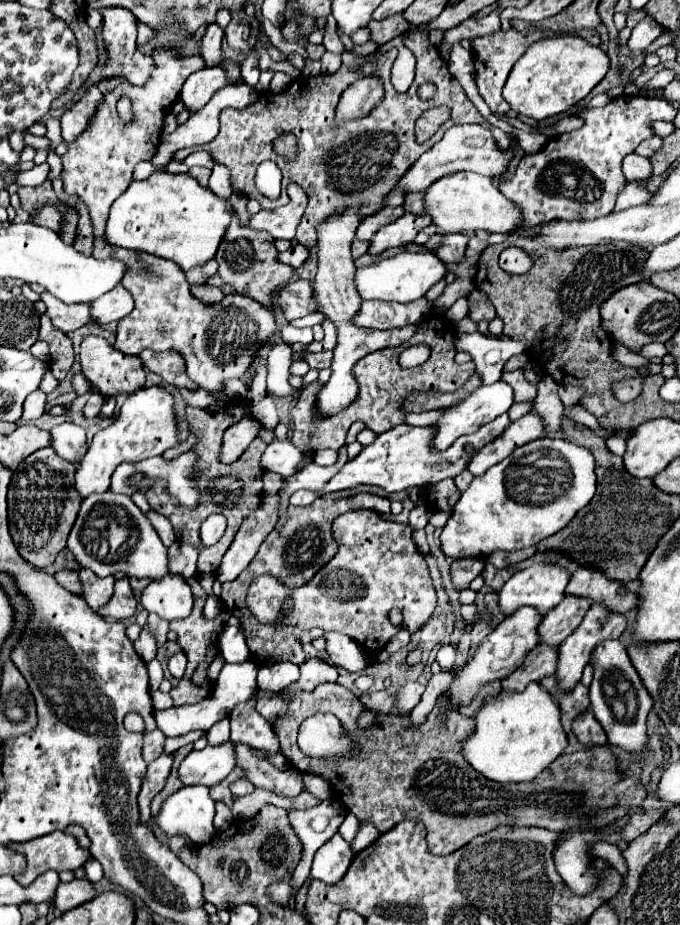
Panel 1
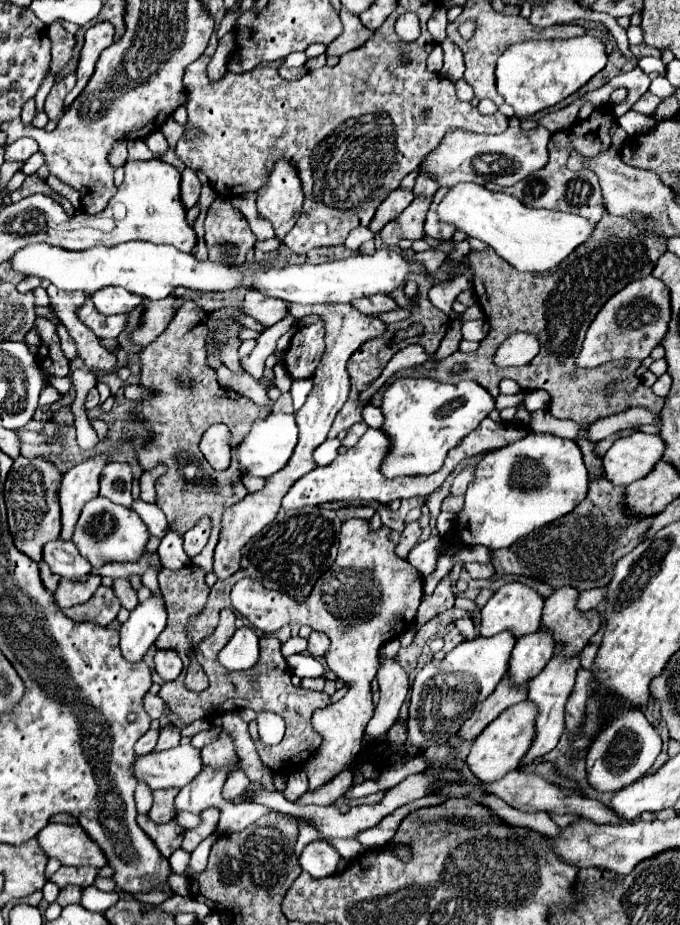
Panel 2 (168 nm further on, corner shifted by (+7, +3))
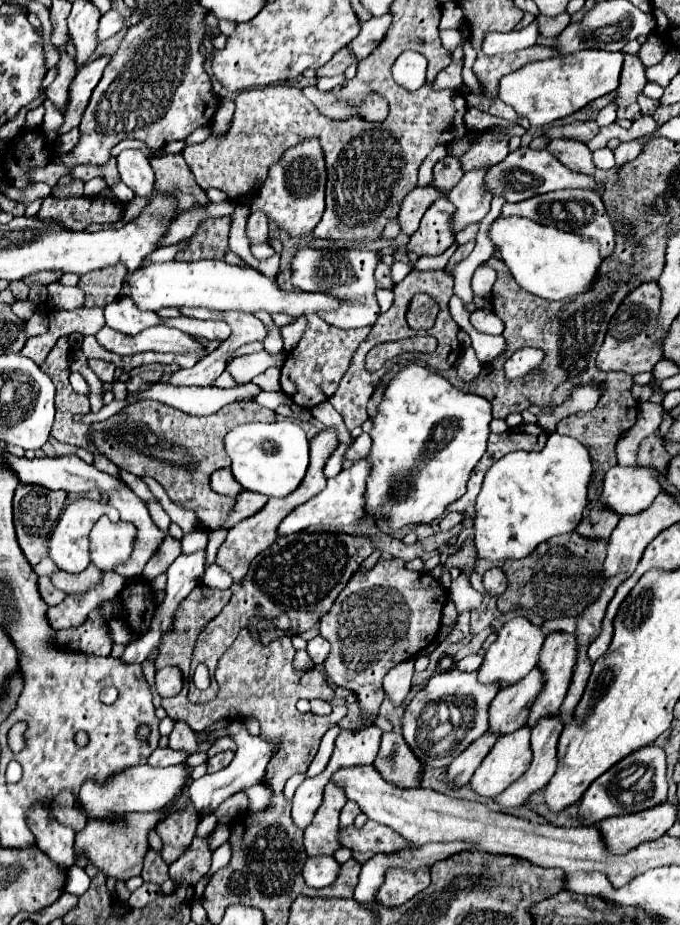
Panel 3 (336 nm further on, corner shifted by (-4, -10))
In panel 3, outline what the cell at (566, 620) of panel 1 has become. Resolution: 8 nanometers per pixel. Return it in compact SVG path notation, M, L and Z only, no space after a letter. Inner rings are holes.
M533 669L519 685L511 685L511 689L501 689L497 697L489 705L489 733L501 737L525 727L527 709L539 695L539 671Z

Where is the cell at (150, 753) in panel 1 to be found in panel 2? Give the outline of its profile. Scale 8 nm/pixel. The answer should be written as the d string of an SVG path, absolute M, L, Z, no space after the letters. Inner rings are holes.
M148 730L136 744L134 744L134 750L136 754L150 754L156 746L156 740L158 740L158 730Z

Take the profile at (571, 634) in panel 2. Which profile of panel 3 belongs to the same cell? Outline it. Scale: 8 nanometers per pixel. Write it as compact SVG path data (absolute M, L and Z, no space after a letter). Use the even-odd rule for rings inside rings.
M551 633L539 653L537 667L545 675L545 685L529 709L527 727L535 727L539 719L553 717L563 703L571 669L575 665L575 637L569 633Z

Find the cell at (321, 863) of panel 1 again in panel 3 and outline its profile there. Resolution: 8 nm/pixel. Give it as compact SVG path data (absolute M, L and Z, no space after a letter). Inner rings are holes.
M331 855L321 857L307 857L303 865L303 879L309 887L327 887L339 875L339 863Z

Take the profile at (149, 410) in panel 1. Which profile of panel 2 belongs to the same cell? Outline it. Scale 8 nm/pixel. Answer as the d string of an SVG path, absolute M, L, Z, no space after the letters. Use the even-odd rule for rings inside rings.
M100 452L96 456L78 462L74 468L70 468L64 474L60 486L60 508L62 508L60 538L62 540L70 540L72 528L76 526L82 506L98 496L98 480L108 462L110 462L110 454Z

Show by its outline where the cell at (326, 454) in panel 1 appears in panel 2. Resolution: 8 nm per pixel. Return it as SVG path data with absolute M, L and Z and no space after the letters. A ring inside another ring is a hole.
M326 440L326 442L322 442L322 444L314 450L314 462L316 462L318 466L330 464L330 462L336 458L338 448L340 448L340 440Z

